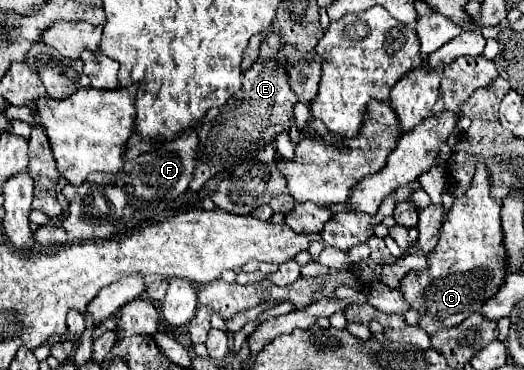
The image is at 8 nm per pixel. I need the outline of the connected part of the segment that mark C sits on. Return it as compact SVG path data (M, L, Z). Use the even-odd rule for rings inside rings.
M480 164L470 190L466 190L460 200L454 200L442 224L440 240L428 254L428 270L416 272L414 280L400 282L400 294L408 306L420 314L418 326L430 336L442 328L458 326L464 318L478 312L482 304L498 292L506 276L506 248L500 226L502 206L490 198L488 178L486 166Z

